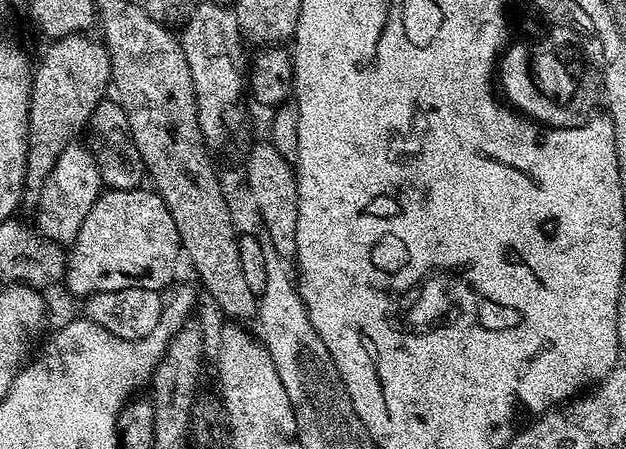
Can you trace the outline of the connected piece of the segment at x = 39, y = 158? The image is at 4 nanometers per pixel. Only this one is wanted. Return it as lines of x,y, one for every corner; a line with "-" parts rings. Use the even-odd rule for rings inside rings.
82,32
73,33
50,42
44,51
39,65
34,66
31,75
31,102
27,116
27,166
23,180
23,193
20,201
20,212
32,216
39,208
41,190
45,187
45,179
49,179
49,171
57,167
57,159
61,159
61,151
76,140
82,129
88,128
91,117
100,108
99,100
109,93
111,85
110,56
102,40
89,37

